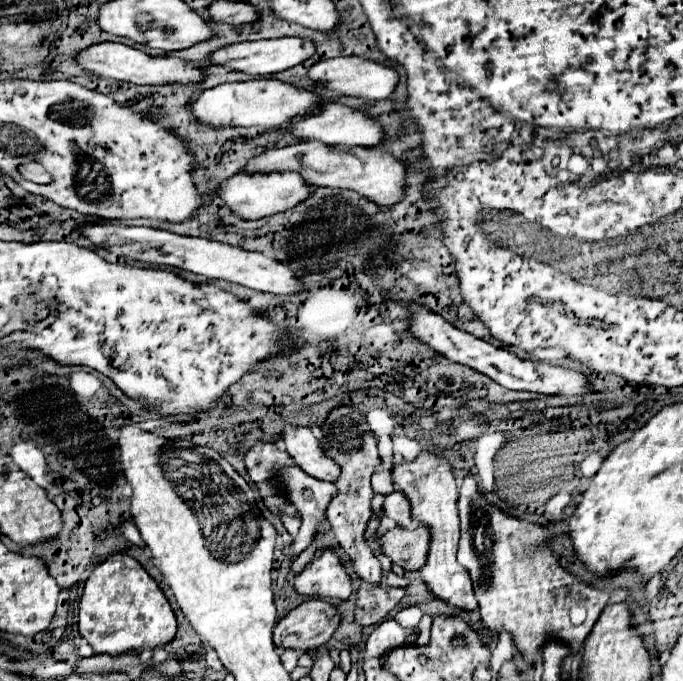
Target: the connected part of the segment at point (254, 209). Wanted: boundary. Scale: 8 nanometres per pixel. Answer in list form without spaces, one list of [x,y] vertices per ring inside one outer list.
[[[283,172],[283,174],[235,174],[233,178],[225,180],[217,188],[217,196],[221,202],[239,218],[243,220],[259,220],[265,216],[273,216],[277,212],[285,212],[305,200],[309,196],[311,188],[303,182],[301,176],[295,172]]]

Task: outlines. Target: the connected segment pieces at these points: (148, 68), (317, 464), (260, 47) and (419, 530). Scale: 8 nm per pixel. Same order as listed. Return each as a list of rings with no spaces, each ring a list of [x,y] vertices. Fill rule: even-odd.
[[[119,42],[93,44],[93,46],[77,52],[75,62],[77,62],[77,66],[91,72],[93,76],[113,78],[113,80],[133,82],[133,84],[173,84],[173,82],[187,84],[187,82],[203,80],[203,72],[193,64],[187,64],[187,62],[171,58],[171,56],[149,56],[141,50],[135,50],[135,48],[119,44]]]
[[[285,424],[281,440],[285,442],[285,450],[293,456],[295,464],[301,466],[303,472],[327,482],[337,480],[339,466],[331,458],[323,456],[321,444],[309,426]]]
[[[277,38],[277,40],[229,44],[229,46],[223,46],[215,52],[211,52],[211,56],[207,60],[213,66],[225,66],[229,70],[251,74],[251,76],[257,76],[257,74],[265,76],[265,74],[275,74],[275,72],[293,68],[293,66],[305,62],[313,52],[315,52],[315,46],[309,40],[303,40],[303,38]]]
[[[419,524],[415,530],[403,526],[377,528],[377,540],[383,554],[403,570],[419,570],[427,562],[427,550],[431,542],[431,530]]]

